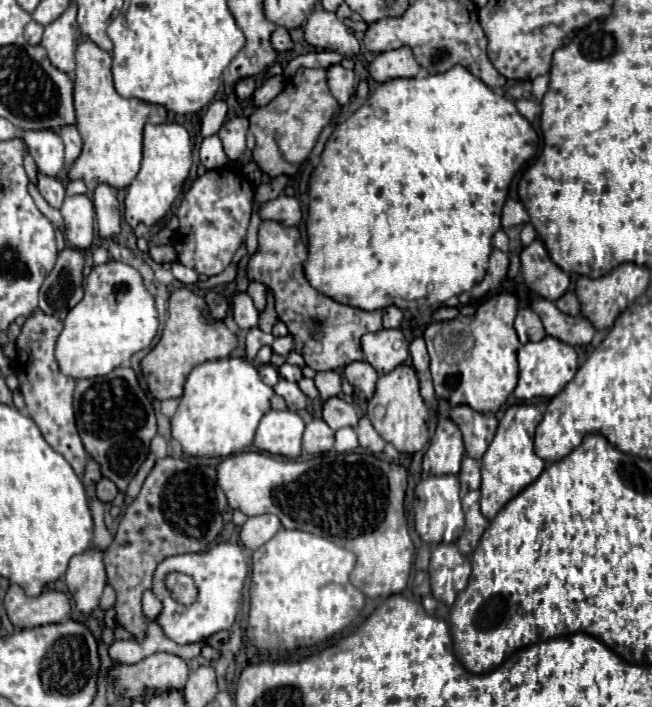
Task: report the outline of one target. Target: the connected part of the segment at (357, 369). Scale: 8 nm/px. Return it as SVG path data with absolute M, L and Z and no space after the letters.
M356 361L344 369L344 379L354 387L354 398L369 400L374 395L378 373L366 361Z

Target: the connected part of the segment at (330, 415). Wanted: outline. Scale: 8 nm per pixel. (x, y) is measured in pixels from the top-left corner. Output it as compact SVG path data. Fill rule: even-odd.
M332 397L324 403L324 421L332 427L332 429L340 429L340 427L356 427L360 419L358 407L354 403L346 403L338 397Z

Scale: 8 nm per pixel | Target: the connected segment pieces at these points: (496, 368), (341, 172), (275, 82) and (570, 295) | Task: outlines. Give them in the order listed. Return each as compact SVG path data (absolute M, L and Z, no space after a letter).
M500 293L482 303L472 317L458 315L452 321L432 323L424 331L424 341L428 345L430 355L430 371L434 381L436 397L446 399L450 405L470 405L478 413L498 411L500 405L506 403L508 395L514 391L518 383L518 361L516 351L520 347L518 335L514 331L514 317L518 311L518 297L510 293Z
M462 65L452 67L446 73L436 73L428 77L412 77L412 79L392 79L380 83L374 93L366 99L366 103L352 113L346 121L338 123L326 141L326 147L320 155L318 167L312 171L308 181L308 257L304 261L304 275L308 283L344 303L364 311L384 309L388 305L396 305L400 309L416 309L420 305L440 307L442 301L470 291L476 283L480 283L486 275L488 255L492 251L492 235L500 229L500 213L508 195L508 185L514 173L534 157L538 145L538 135L530 127L530 123L518 113L514 101L496 95L490 87L486 87L478 77L474 77Z
M272 75L264 81L264 85L260 89L256 89L254 97L252 97L252 103L256 107L264 107L268 105L268 101L272 101L280 91L284 89L284 77L282 75Z
M574 291L564 293L564 297L560 297L560 301L556 301L556 307L566 315L574 315L574 317L580 315L580 303L578 303Z

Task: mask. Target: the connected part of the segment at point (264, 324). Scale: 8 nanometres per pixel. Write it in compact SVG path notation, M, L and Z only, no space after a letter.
M268 289L266 308L259 316L259 328L265 333L271 333L273 326L278 321L274 302L273 293Z

